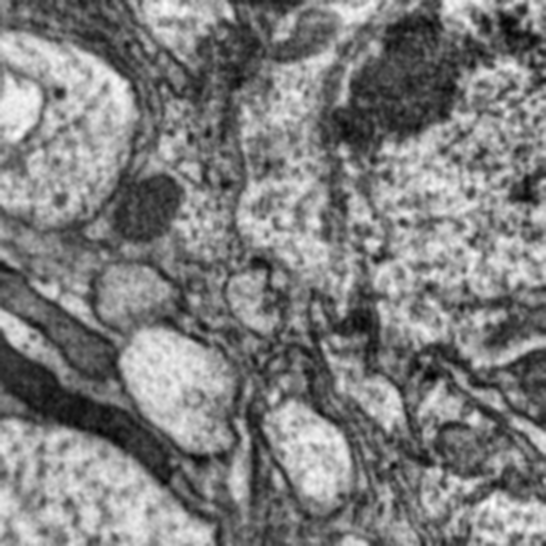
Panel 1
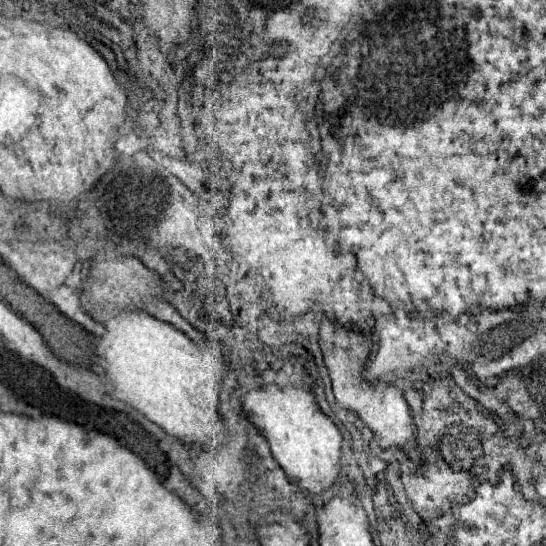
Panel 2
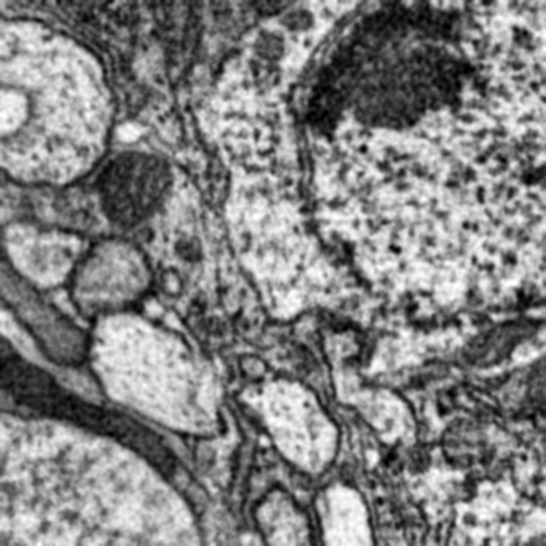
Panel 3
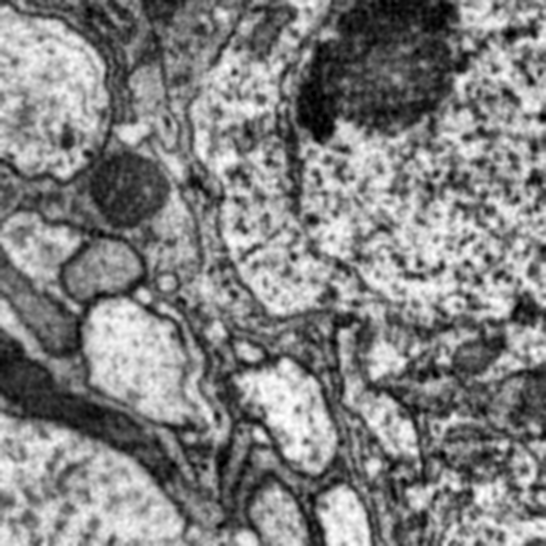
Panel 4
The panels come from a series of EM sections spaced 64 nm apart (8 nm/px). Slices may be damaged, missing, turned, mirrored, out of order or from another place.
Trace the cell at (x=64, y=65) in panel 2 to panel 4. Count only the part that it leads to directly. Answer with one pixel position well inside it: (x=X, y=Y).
(x=35, y=93)

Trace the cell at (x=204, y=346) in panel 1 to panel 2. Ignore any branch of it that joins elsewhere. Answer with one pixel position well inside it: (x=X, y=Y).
(x=152, y=366)

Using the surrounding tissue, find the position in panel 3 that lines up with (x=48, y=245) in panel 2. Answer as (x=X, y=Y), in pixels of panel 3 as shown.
(x=52, y=239)

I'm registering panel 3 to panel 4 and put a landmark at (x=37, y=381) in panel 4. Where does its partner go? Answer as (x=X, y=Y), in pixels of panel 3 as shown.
(x=39, y=383)

